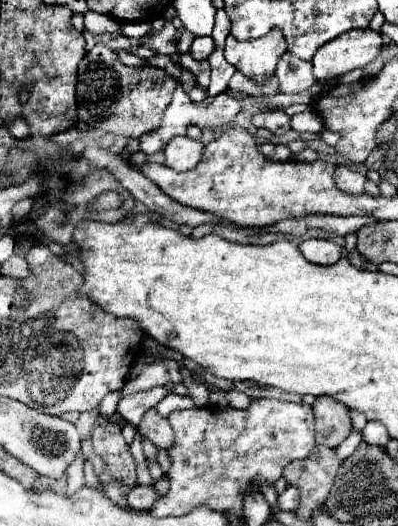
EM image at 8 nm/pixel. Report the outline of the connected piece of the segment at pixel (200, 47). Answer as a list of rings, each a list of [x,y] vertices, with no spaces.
[[[211,36],[208,37],[196,37],[192,47],[190,47],[190,55],[196,59],[196,61],[202,61],[202,59],[208,59],[208,55],[214,50],[215,44]]]

